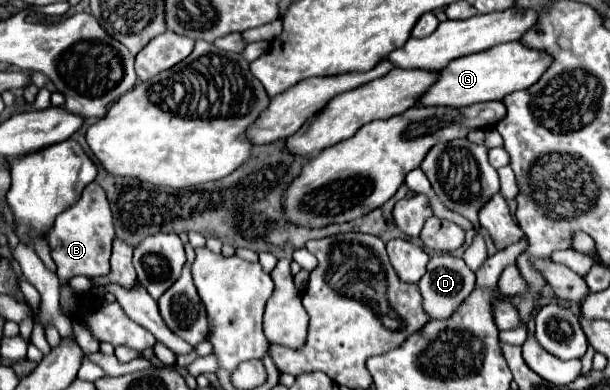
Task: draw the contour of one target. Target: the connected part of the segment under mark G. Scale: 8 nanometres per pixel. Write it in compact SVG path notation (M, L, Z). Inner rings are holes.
M520 41L502 43L488 51L474 53L468 57L454 59L448 67L440 71L440 81L430 87L430 91L420 99L418 105L450 105L450 107L466 107L480 101L502 101L506 95L532 87L546 67L550 67L552 57L546 51L536 51L524 47Z

